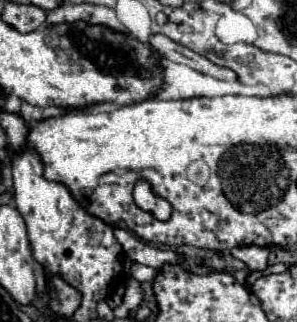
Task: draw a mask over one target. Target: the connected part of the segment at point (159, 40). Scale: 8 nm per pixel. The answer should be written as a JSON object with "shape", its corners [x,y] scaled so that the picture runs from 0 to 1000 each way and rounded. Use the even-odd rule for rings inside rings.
{"shape":[[[515,106],[502,118],[502,143],[549,180],[562,186],[582,186],[582,193],[603,193],[603,199],[623,199],[677,230],[704,230],[704,236],[731,236],[744,248],[798,248],[798,236],[785,236],[785,224],[771,224],[764,211],[731,211],[724,199],[710,199],[704,186],[690,186],[677,168],[569,124],[562,112],[549,106]]]}

